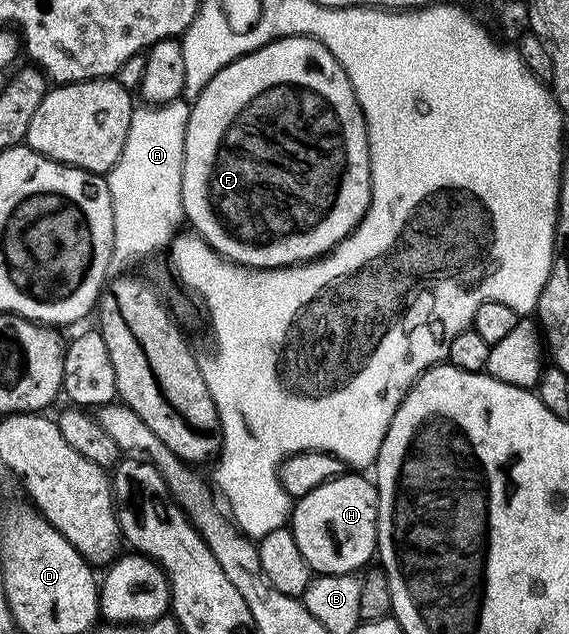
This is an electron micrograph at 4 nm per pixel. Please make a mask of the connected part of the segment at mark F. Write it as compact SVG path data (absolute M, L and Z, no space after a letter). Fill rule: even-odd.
M292 36L291 38L275 38L274 41L264 44L258 50L245 54L243 58L237 58L234 62L222 69L211 82L200 92L200 96L193 99L190 108L190 119L188 120L188 128L186 129L186 139L184 140L184 160L182 161L182 212L187 223L192 225L193 233L196 233L212 247L213 250L221 257L227 258L230 262L235 262L237 266L251 266L254 270L275 270L281 266L297 266L303 262L317 260L324 254L329 254L334 247L341 244L347 236L349 236L357 226L362 223L362 217L366 214L366 209L370 203L370 153L368 152L368 136L366 135L366 121L362 115L360 104L356 100L356 92L352 88L352 84L348 80L348 76L344 72L344 68L336 60L336 56L332 56L332 52L328 52L328 48L324 48L324 44L320 44L314 38L306 36Z

